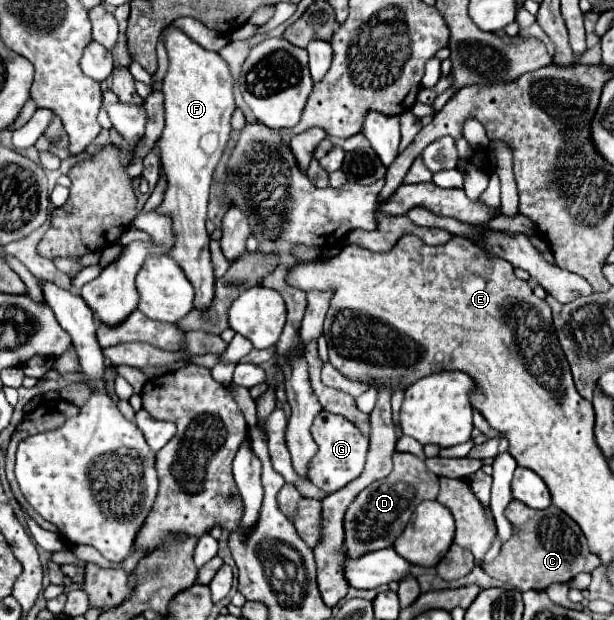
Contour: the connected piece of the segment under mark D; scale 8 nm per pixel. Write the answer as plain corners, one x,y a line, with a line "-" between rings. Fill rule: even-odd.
397,451
393,455
393,471
385,479
379,479
371,487
363,489
345,513
345,545
349,549
349,557
355,559
373,549
393,547
395,539
403,533
407,521
411,519
415,505
435,499
437,493
439,477
433,475
419,457

